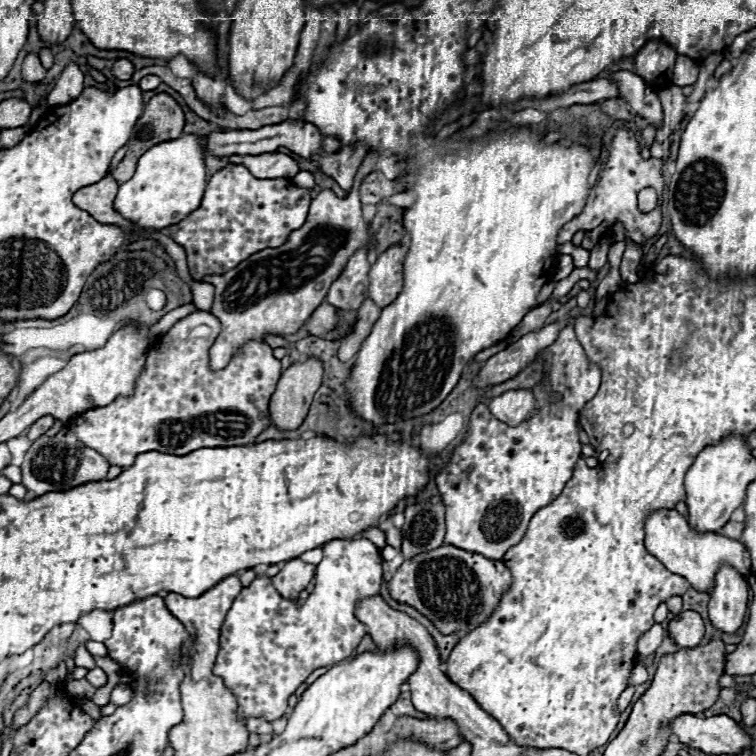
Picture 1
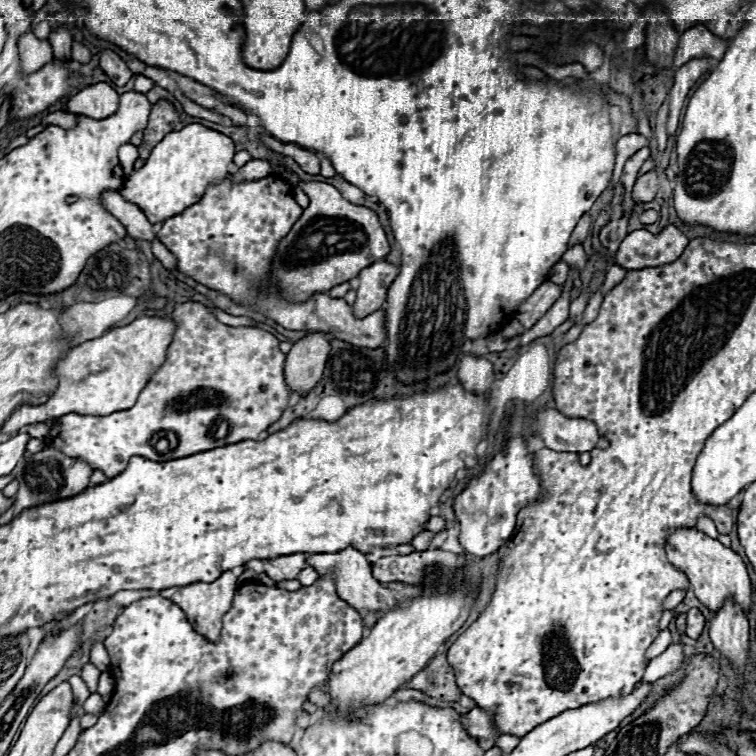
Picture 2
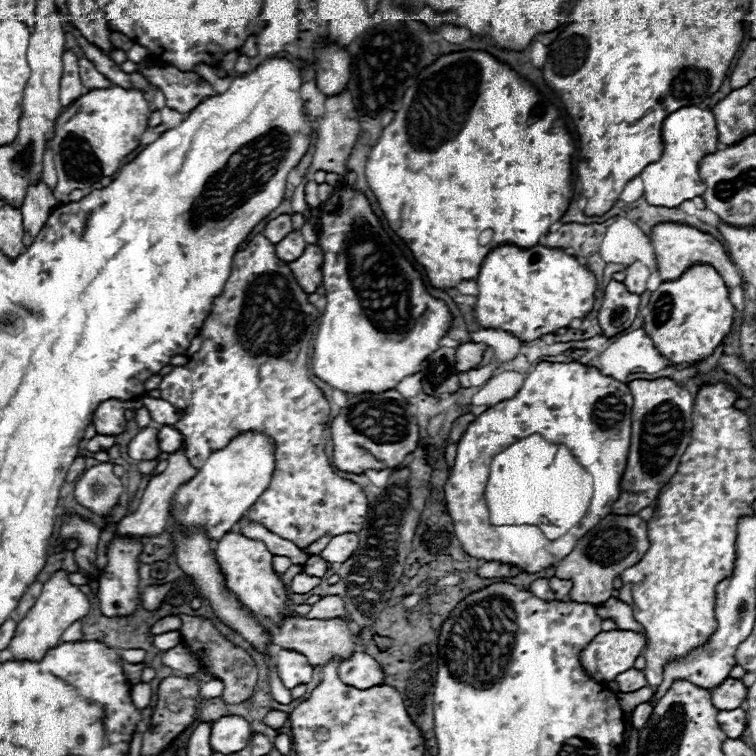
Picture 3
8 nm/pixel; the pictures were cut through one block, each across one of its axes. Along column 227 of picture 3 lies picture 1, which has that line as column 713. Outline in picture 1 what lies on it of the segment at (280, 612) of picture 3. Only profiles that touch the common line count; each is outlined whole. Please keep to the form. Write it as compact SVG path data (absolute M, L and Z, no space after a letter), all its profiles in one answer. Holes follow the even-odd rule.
M654 510L648 514L646 524L646 550L656 556L670 572L684 576L692 588L700 592L708 592L714 586L714 576L720 568L720 562L728 562L740 574L750 574L750 554L740 540L724 538L720 534L694 534L682 514L672 510Z

